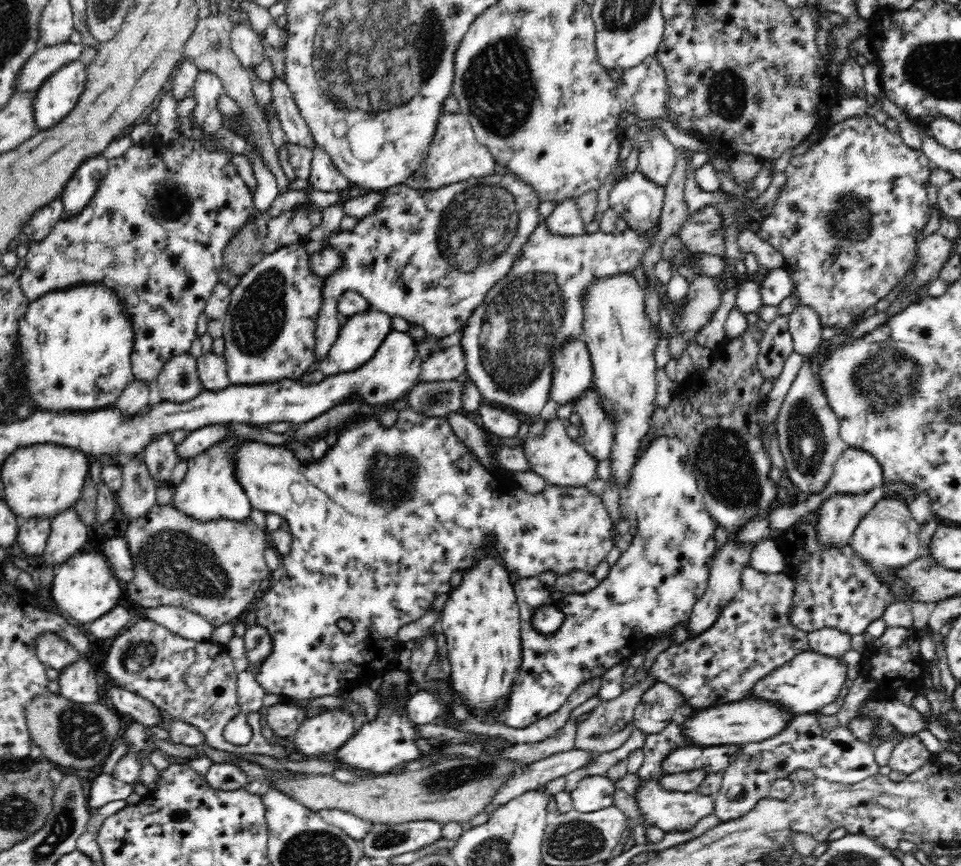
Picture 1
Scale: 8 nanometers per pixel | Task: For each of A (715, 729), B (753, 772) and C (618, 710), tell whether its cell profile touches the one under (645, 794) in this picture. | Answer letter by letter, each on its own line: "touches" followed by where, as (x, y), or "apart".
A: apart
B: touches (714, 804)
C: apart

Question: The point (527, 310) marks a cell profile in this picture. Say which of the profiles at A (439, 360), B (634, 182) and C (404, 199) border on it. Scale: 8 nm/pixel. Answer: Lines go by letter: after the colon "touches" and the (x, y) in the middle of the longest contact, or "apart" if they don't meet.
A: touches (463, 356)
B: touches (641, 234)
C: touches (505, 274)

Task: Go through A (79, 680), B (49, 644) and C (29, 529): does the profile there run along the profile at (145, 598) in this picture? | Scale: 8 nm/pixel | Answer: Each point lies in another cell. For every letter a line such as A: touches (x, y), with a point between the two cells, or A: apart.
A: apart
B: apart
C: apart

